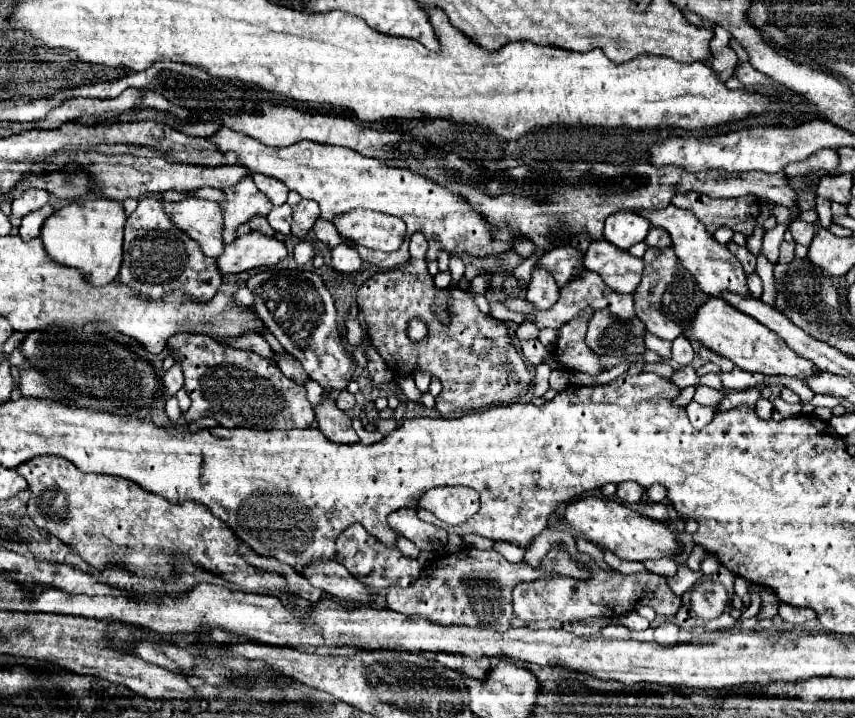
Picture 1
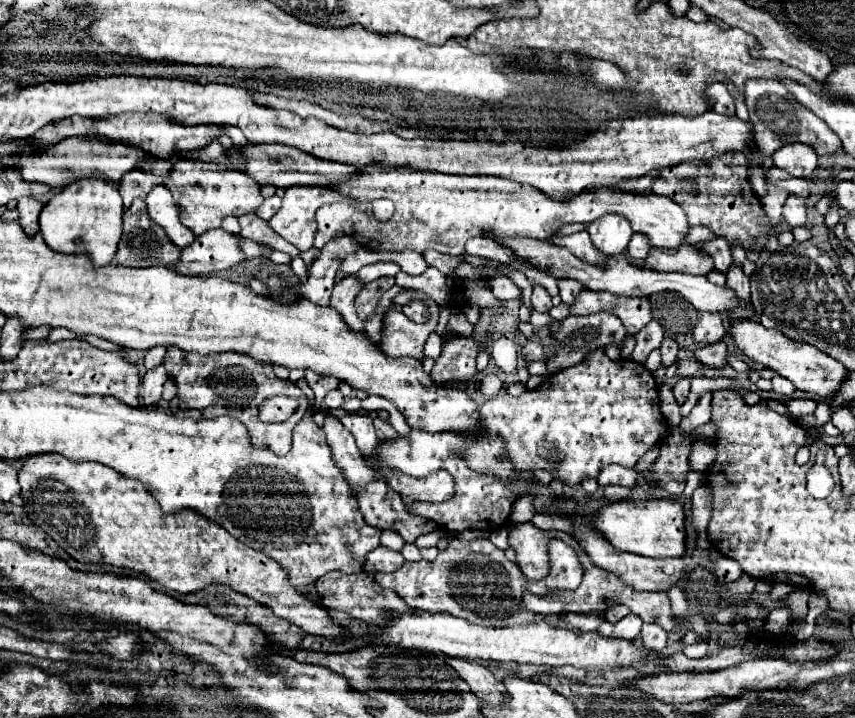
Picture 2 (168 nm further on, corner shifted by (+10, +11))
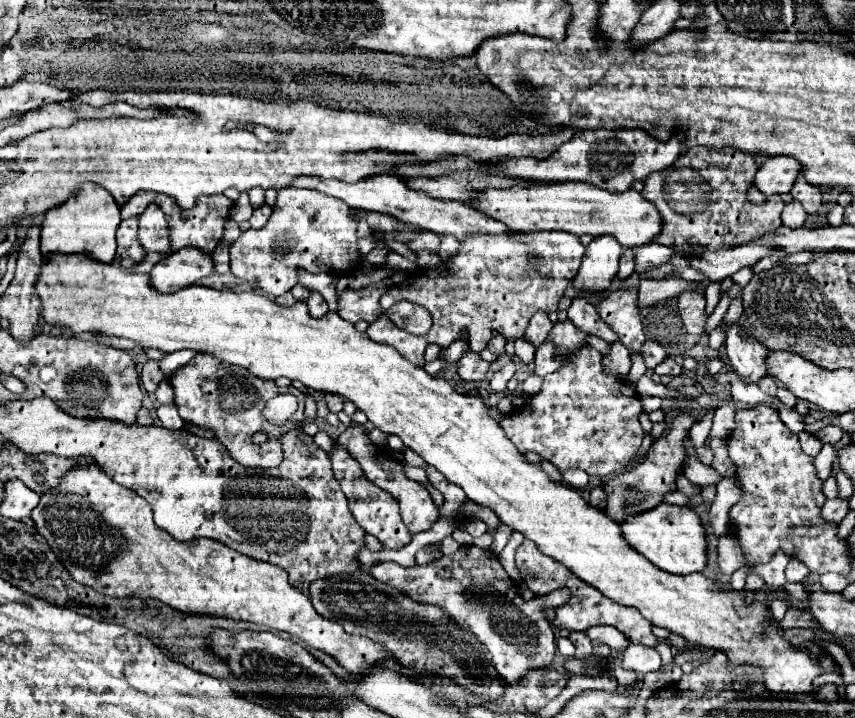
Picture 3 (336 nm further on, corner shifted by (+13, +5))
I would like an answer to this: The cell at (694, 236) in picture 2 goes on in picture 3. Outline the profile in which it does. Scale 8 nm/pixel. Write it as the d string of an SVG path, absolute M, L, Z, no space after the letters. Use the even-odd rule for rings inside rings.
M648 244L644 248L638 248L634 250L636 252L636 272L642 272L650 266L660 266L660 264L666 264L670 260L670 256L674 254L672 248L668 246L662 246L662 244Z

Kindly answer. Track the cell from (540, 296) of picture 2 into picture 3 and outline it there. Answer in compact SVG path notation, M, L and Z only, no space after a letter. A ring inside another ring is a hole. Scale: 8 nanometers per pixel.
M536 312L536 314L530 318L530 324L528 324L528 328L526 328L526 338L528 338L534 346L538 346L538 344L542 344L542 342L546 340L550 328L552 328L552 322L550 322L548 314L546 314L546 312Z

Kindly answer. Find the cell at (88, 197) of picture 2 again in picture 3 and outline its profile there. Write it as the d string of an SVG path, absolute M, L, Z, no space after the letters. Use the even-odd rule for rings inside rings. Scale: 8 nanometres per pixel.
M86 182L76 193L74 193L64 204L58 204L54 208L50 208L44 216L44 222L42 222L42 236L40 236L40 250L42 254L88 254L92 256L94 260L100 260L100 262L112 262L114 260L114 254L116 254L116 228L120 224L120 206L112 200L110 192L104 190L102 186L98 184L92 184L92 182Z

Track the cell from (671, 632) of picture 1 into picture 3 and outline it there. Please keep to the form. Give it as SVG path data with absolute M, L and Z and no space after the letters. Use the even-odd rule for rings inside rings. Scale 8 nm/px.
M630 640L628 648L624 652L624 668L634 670L638 674L646 674L646 672L658 670L660 664L662 664L662 660L654 646L646 646L646 644Z

